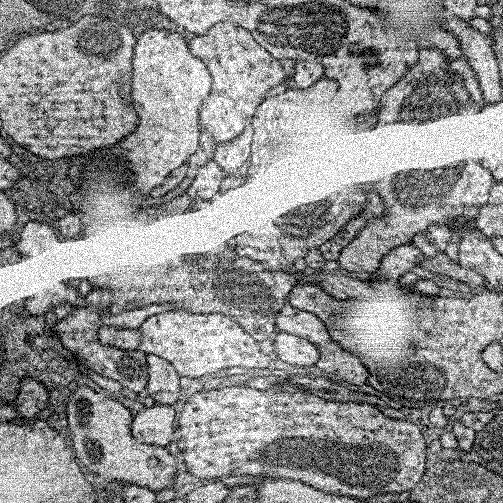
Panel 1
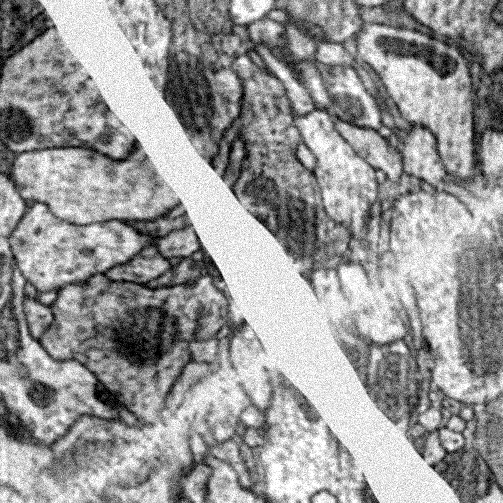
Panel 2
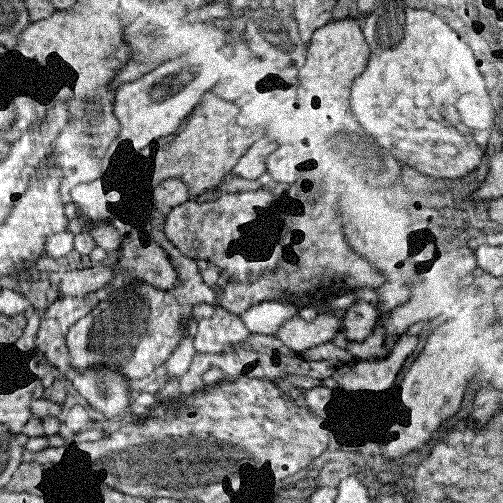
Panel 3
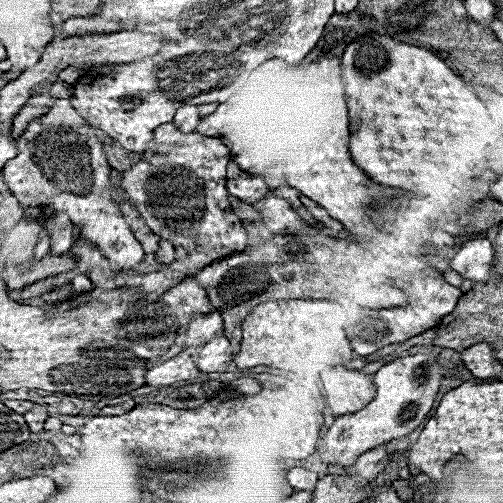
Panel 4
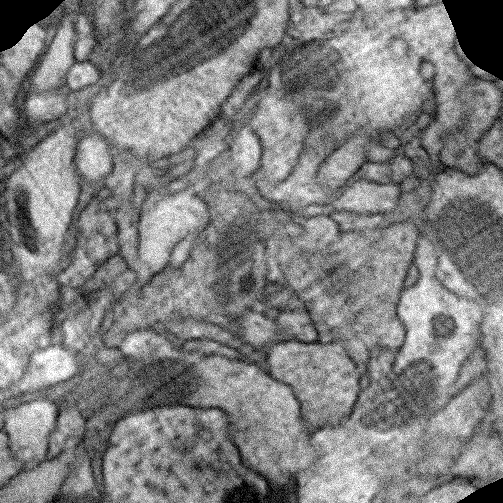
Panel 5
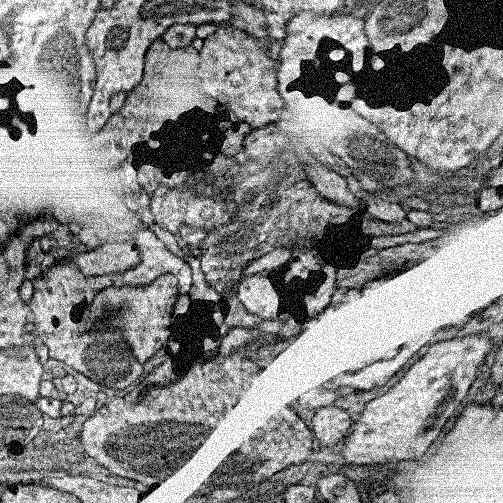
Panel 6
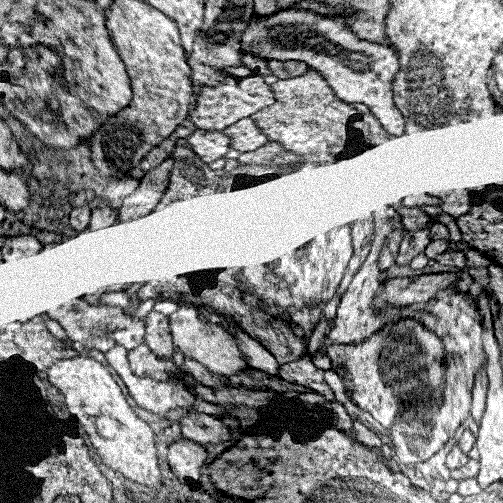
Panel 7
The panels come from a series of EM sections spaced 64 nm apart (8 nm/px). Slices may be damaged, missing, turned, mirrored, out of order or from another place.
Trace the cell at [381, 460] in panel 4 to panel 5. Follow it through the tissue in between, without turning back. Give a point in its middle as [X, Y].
[43, 109]

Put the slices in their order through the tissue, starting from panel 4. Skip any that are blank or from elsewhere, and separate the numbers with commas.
4, 1, 2, 5, 6, 7, 3

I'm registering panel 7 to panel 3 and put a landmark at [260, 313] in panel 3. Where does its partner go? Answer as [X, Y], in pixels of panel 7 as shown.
[256, 349]

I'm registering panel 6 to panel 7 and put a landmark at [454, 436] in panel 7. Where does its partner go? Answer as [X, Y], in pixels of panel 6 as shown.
[66, 365]

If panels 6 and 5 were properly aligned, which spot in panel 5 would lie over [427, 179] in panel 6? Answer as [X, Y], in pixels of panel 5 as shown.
[131, 398]

